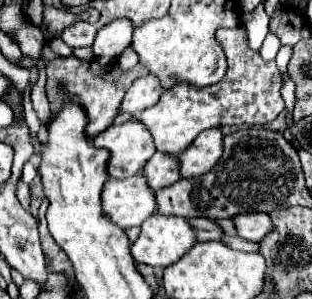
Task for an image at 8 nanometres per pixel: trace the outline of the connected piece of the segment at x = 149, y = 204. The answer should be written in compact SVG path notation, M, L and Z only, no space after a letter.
M143 174L131 176L129 180L107 180L103 188L103 212L123 230L131 226L141 226L143 220L157 212L157 198L155 192L149 190L149 184L145 184Z

